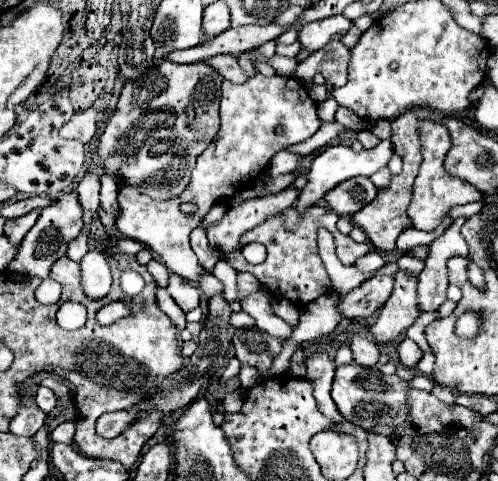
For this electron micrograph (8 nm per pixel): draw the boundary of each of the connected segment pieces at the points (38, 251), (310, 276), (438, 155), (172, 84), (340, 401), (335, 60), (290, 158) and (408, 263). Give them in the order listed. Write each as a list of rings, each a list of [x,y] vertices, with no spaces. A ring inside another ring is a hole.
[[[66,192],[62,194],[52,206],[44,208],[40,212],[38,222],[34,224],[34,228],[24,236],[16,258],[10,262],[8,270],[12,272],[20,272],[20,274],[28,274],[28,276],[38,276],[38,278],[48,278],[52,264],[62,258],[66,254],[68,242],[74,240],[84,228],[82,222],[82,208],[78,202],[76,192]]]
[[[312,206],[308,208],[308,212],[304,212],[304,216],[300,216],[300,212],[296,212],[296,208],[286,208],[282,212],[278,212],[276,216],[270,216],[266,218],[260,226],[254,226],[252,230],[244,232],[240,236],[240,248],[250,244],[250,242],[260,242],[266,246],[268,250],[268,256],[266,256],[266,262],[254,266],[254,264],[248,264],[238,250],[230,252],[224,256],[224,260],[228,264],[232,264],[232,268],[236,268],[238,272],[250,272],[254,274],[254,278],[266,286],[266,290],[272,294],[272,296],[278,296],[278,298],[286,298],[290,300],[292,304],[296,306],[306,306],[310,302],[314,302],[318,296],[322,294],[328,294],[330,292],[330,280],[328,280],[328,274],[324,270],[324,264],[318,256],[318,244],[316,244],[316,232],[318,228],[328,228],[332,234],[334,234],[334,240],[336,240],[336,256],[338,260],[344,264],[344,266],[350,266],[354,264],[360,256],[368,254],[372,248],[370,244],[356,244],[350,236],[344,236],[338,228],[336,228],[336,220],[338,216],[334,214],[334,210],[326,208],[326,206]]]
[[[426,120],[418,126],[418,132],[424,160],[420,166],[420,174],[414,182],[414,192],[412,192],[412,202],[408,206],[408,216],[410,216],[416,230],[430,232],[442,222],[442,218],[446,216],[446,210],[450,210],[450,206],[480,201],[482,195],[480,190],[476,190],[472,184],[448,174],[444,169],[446,154],[452,146],[450,132],[448,132],[448,128],[444,128],[444,124],[436,124],[436,122]],[[464,198],[471,198],[471,201],[464,201]]]
[[[170,60],[154,64],[148,68],[148,72],[144,72],[144,76],[140,76],[140,80],[126,82],[118,106],[100,136],[100,160],[104,174],[114,178],[118,184],[142,188],[142,192],[154,200],[180,196],[180,192],[184,192],[188,186],[196,158],[204,152],[204,148],[208,148],[220,130],[220,82],[222,76],[218,76],[218,72],[214,72],[214,68],[206,66],[204,62],[174,64]]]
[[[356,362],[348,366],[336,366],[336,376],[332,384],[332,400],[336,402],[340,414],[374,434],[382,436],[392,436],[396,426],[402,424],[408,418],[408,408],[406,408],[406,390],[408,384],[400,380],[396,374],[394,376],[380,376],[376,368],[364,368]]]
[[[334,42],[320,48],[320,52],[312,52],[310,58],[306,58],[302,64],[296,66],[294,78],[302,80],[306,84],[312,84],[312,78],[316,72],[324,74],[328,88],[340,88],[348,82],[348,60],[350,50],[344,50],[344,44]]]
[[[282,150],[280,154],[274,154],[270,164],[268,164],[268,176],[278,176],[278,174],[288,174],[294,172],[298,166],[298,154],[292,154],[288,150]]]
[[[404,254],[404,256],[398,260],[398,272],[408,272],[408,274],[412,274],[412,276],[418,276],[418,274],[422,272],[422,268],[424,268],[424,262],[418,260],[418,258],[414,258],[414,256]]]

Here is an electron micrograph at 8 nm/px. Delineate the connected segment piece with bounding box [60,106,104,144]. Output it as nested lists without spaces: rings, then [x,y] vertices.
[[[92,106],[86,112],[72,116],[72,120],[66,122],[64,128],[60,130],[60,136],[66,140],[80,140],[80,142],[88,144],[96,136],[102,116],[104,116],[104,110],[96,110]]]

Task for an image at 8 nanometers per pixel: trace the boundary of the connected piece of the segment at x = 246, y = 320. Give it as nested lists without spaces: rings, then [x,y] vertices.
[[[244,311],[234,312],[231,316],[230,323],[235,328],[249,328],[254,326],[254,319]]]

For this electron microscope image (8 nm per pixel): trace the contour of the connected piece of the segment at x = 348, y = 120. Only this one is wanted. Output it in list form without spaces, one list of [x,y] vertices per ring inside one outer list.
[[[340,106],[335,114],[336,122],[343,125],[347,130],[357,130],[357,125],[361,125],[361,118],[350,112],[347,108]]]

